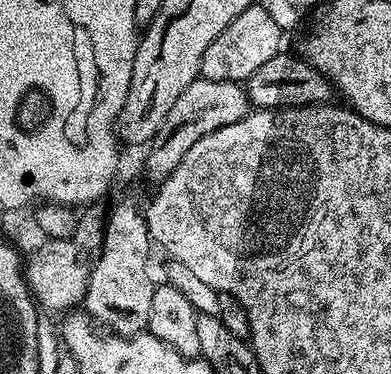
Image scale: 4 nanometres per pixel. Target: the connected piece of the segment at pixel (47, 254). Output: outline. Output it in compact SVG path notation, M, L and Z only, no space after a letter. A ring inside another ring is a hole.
M87 216L78 221L75 225L75 232L71 236L66 236L63 240L48 239L47 244L43 244L35 252L35 257L29 259L25 264L25 275L27 285L30 288L31 295L44 309L52 313L63 314L76 306L82 305L83 295L87 292L91 271L95 269L95 263L99 261L99 252L103 248L103 237L105 235L105 220L99 216Z

